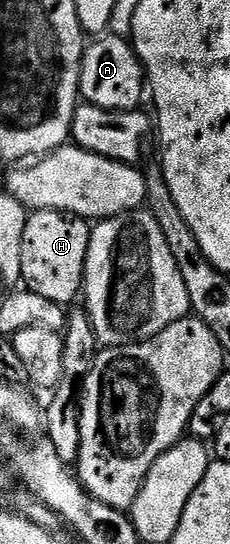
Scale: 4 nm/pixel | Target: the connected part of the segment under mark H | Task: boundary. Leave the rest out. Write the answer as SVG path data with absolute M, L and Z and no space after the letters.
M56 208L32 211L21 238L21 274L26 291L41 294L41 298L64 306L70 306L78 296L80 299L85 288L91 229L88 221L71 212L59 212Z

